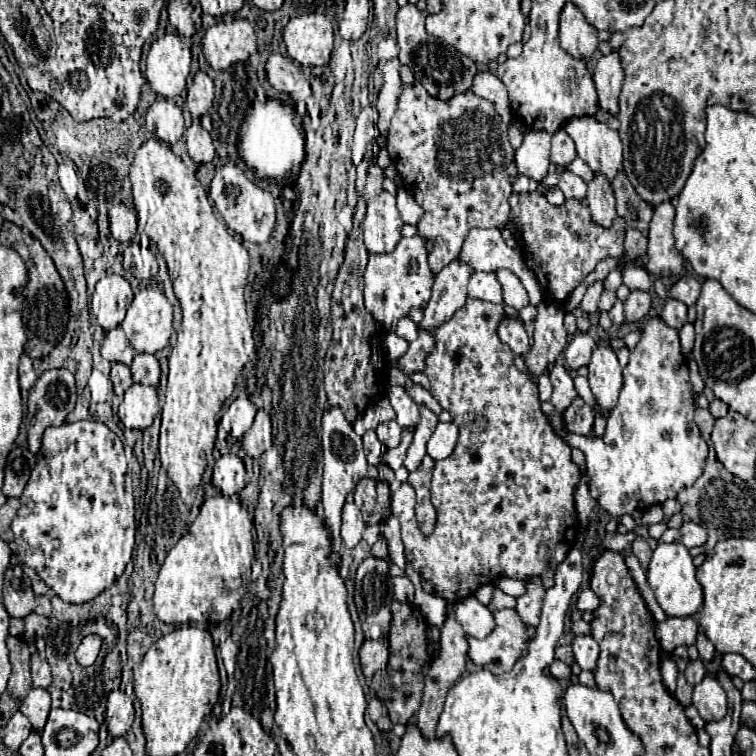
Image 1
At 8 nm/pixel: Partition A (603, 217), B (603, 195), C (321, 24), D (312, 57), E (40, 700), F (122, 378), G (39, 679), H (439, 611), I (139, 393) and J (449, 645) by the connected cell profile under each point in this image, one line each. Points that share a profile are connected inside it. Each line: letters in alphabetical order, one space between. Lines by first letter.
A B
C D
E
F
G
H
I
J

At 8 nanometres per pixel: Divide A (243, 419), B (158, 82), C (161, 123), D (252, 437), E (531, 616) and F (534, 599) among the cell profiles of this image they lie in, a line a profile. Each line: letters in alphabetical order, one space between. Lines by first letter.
A
B
C
D
E F

